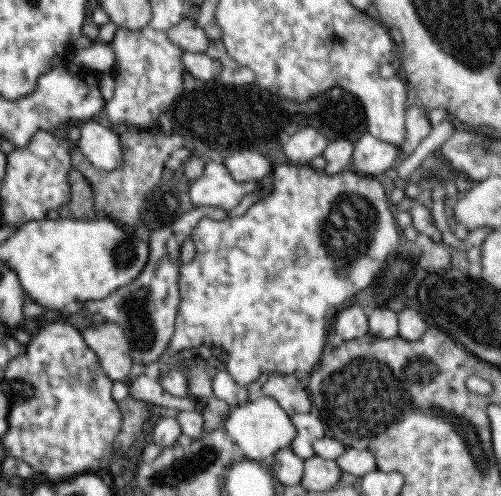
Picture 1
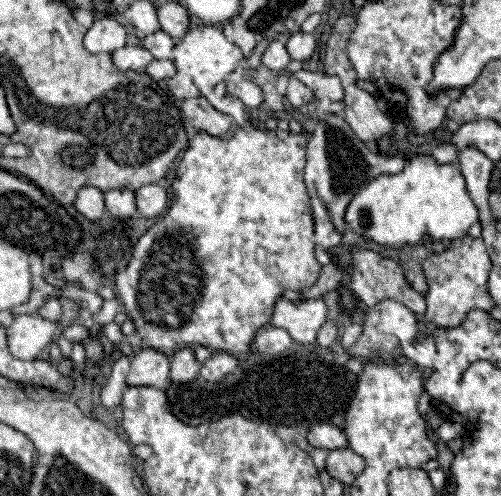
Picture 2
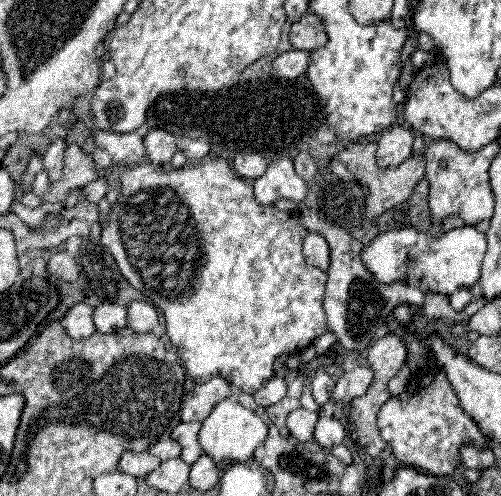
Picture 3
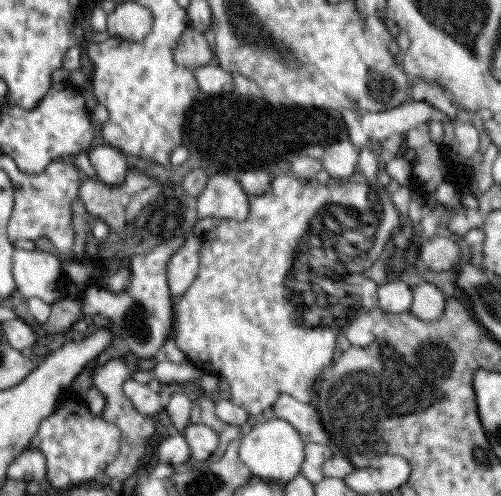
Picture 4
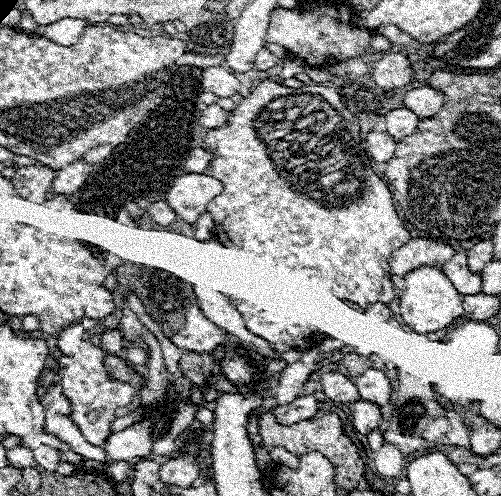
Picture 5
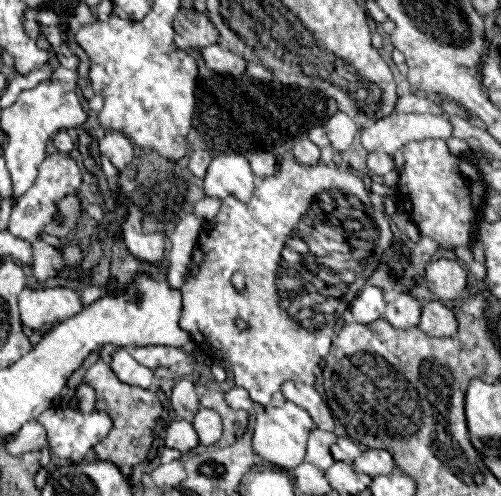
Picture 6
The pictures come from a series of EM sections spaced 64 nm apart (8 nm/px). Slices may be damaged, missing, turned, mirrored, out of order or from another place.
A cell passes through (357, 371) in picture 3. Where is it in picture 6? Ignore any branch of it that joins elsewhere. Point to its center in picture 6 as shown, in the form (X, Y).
(124, 364)

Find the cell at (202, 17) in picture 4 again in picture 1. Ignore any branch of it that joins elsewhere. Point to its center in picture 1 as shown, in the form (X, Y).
(207, 10)

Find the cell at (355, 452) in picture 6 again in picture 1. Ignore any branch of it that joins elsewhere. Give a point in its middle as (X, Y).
(325, 448)

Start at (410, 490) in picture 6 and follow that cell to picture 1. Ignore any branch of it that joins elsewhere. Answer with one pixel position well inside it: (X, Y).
(381, 487)

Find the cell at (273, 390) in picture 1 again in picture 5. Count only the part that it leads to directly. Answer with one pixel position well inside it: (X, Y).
(413, 254)

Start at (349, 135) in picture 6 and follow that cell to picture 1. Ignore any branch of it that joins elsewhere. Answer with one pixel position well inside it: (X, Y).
(338, 153)

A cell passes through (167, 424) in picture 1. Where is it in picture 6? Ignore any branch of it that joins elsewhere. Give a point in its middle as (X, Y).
(182, 436)

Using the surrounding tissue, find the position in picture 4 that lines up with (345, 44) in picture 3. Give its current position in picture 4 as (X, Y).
(155, 62)

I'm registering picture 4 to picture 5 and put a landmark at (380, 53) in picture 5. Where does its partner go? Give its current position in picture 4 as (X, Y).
(453, 236)

